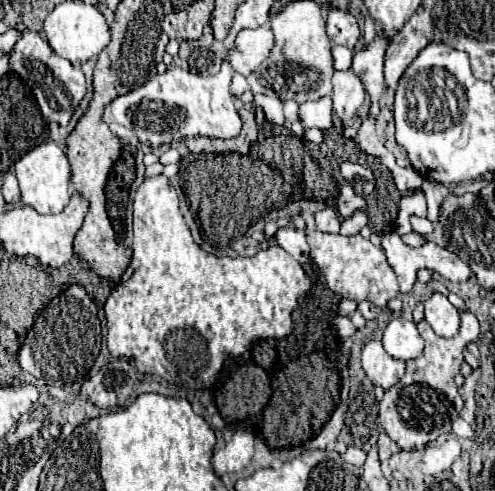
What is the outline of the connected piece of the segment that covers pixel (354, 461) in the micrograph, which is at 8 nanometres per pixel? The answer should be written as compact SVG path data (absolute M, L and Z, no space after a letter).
M348 447L342 457L346 459L346 463L350 463L354 467L362 467L366 461L366 453L360 447Z

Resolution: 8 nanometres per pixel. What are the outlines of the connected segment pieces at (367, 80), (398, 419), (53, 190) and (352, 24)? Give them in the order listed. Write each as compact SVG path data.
M378 33L374 43L368 45L366 49L356 51L350 69L360 77L364 83L368 95L376 103L378 97L384 91L384 75L382 75L382 65L384 65L384 51L388 43L384 43L384 37Z
M470 311L462 313L460 317L460 331L452 339L438 337L424 319L418 323L418 331L426 339L424 355L406 361L404 377L394 387L390 387L380 401L378 421L400 449L424 447L426 443L436 441L438 435L450 431L452 417L456 417L464 407L454 377L460 373L460 365L464 361L462 351L466 349L466 345L470 341L478 341L478 319Z
M48 141L32 151L28 151L20 161L16 161L16 179L20 183L22 191L22 203L36 209L40 215L60 213L68 201L70 201L70 163L66 157L66 151Z
M328 9L326 33L334 45L344 45L348 49L354 49L360 39L360 29L356 19L348 11L340 9Z

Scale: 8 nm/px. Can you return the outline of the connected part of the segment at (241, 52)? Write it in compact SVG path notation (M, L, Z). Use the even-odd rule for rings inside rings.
M268 27L242 29L234 39L234 45L226 51L226 59L236 73L250 75L268 57L272 45L274 35Z

